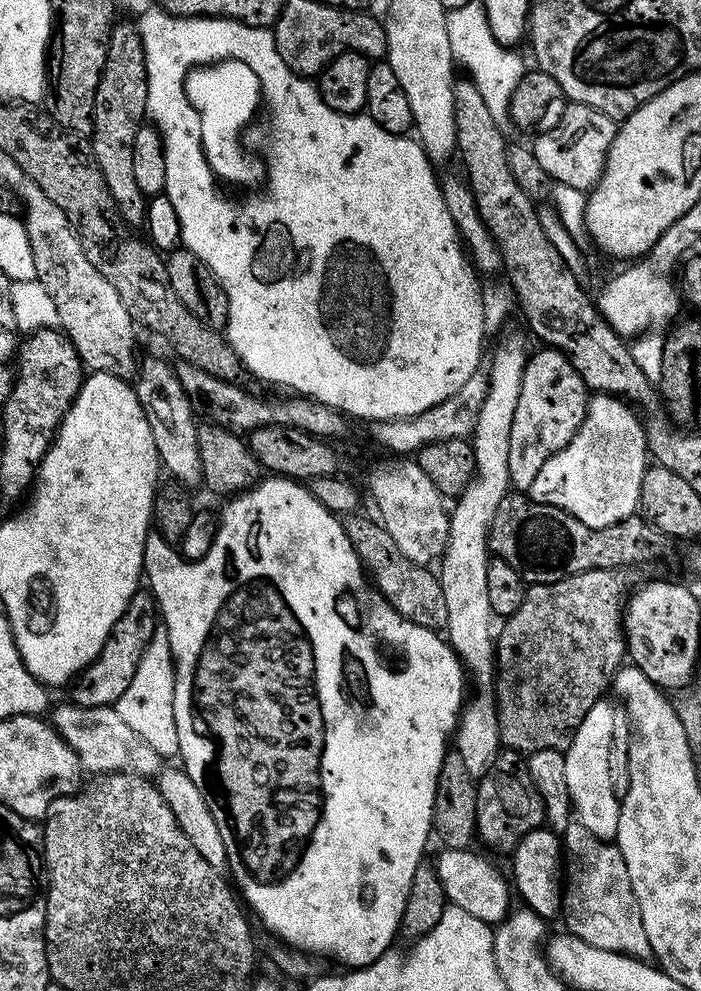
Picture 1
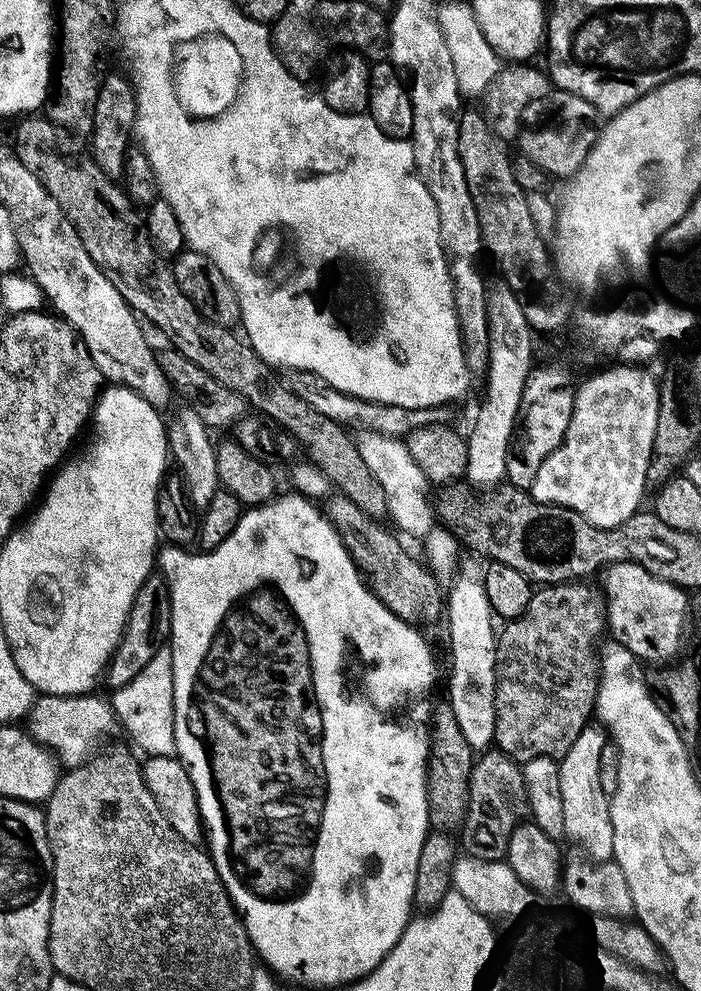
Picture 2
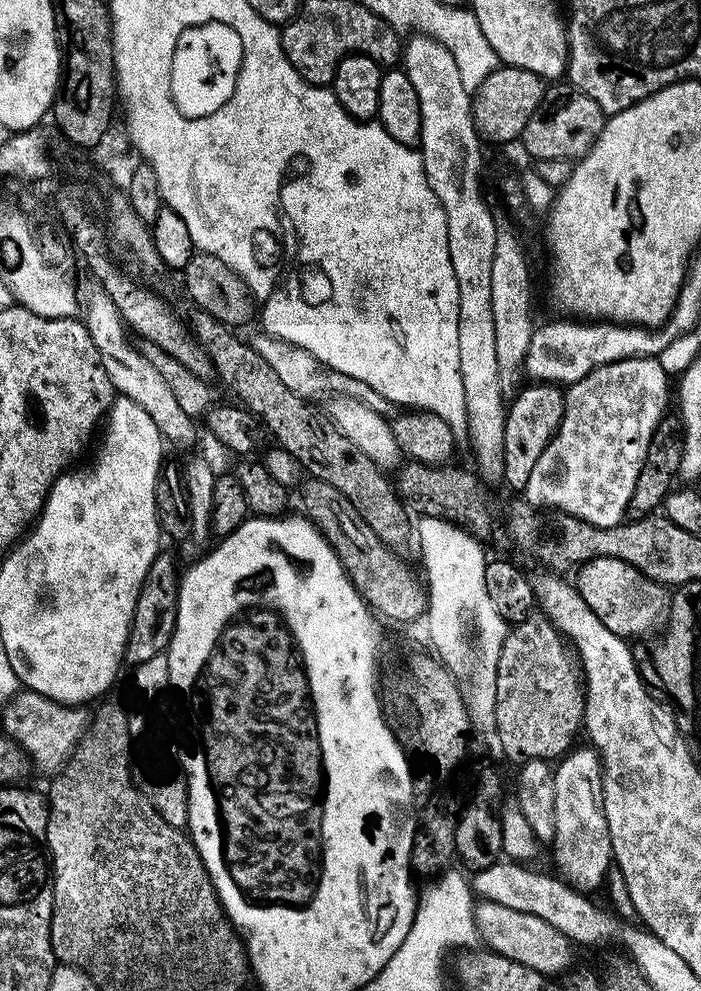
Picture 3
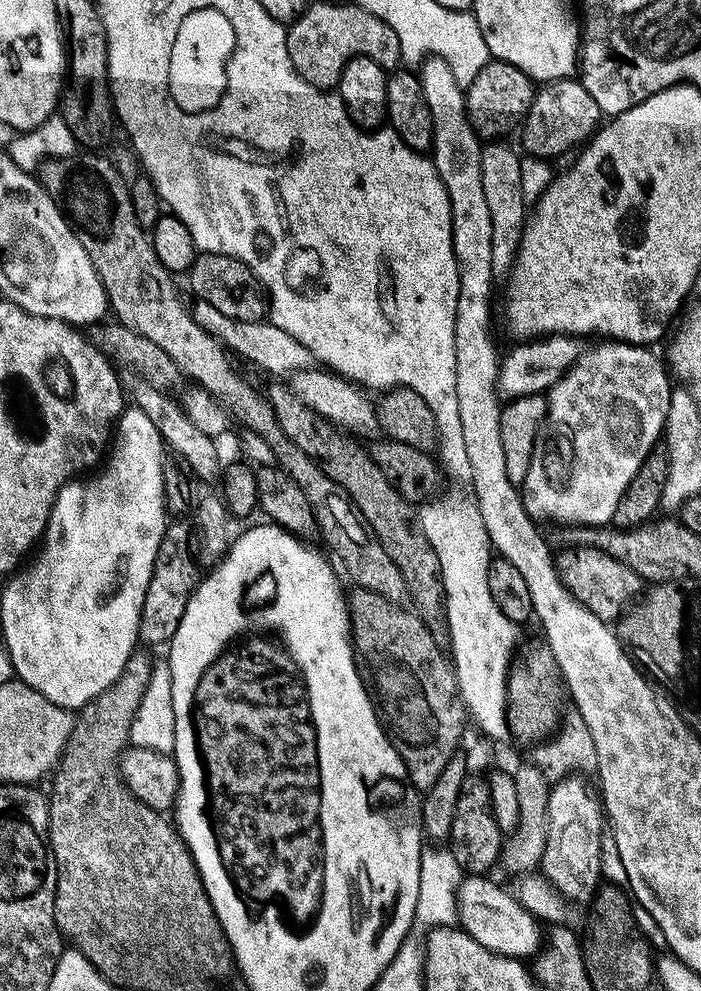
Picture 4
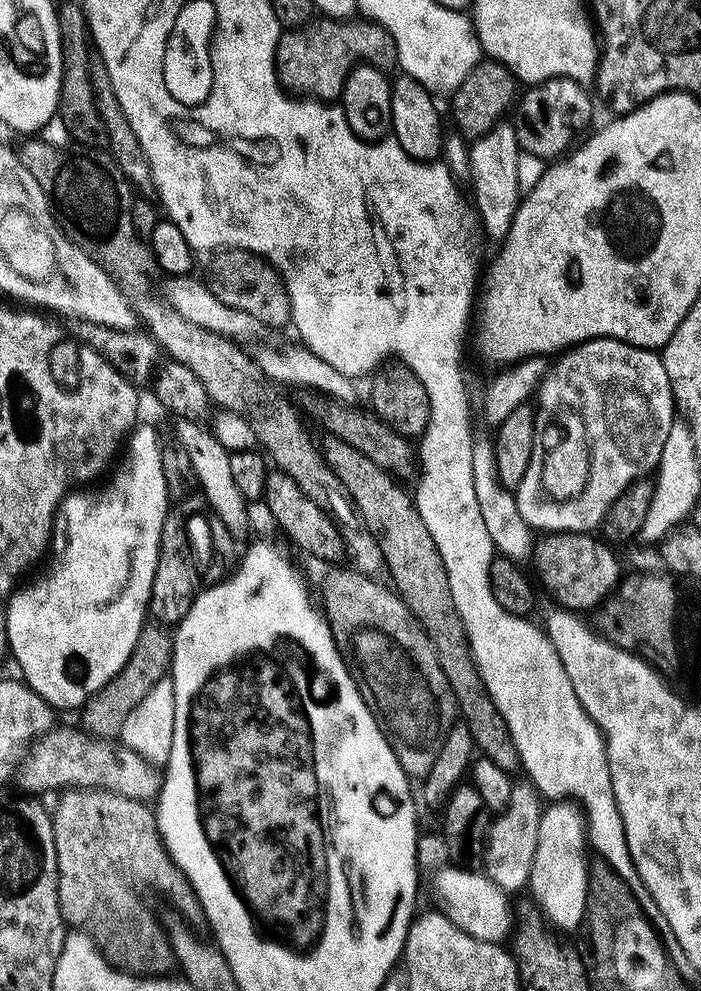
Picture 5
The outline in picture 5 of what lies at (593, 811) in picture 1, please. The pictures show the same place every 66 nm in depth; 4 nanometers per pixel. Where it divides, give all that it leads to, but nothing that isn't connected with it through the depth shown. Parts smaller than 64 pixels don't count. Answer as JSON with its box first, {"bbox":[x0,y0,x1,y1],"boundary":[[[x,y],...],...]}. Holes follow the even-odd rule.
{"bbox":[526,802,590,933],"boundary":[[[575,802],[549,803],[540,817],[538,850],[534,850],[526,888],[532,891],[535,907],[544,913],[545,921],[561,933],[574,931],[586,920],[590,860],[584,857],[584,848],[586,852],[586,817],[580,805]]]}

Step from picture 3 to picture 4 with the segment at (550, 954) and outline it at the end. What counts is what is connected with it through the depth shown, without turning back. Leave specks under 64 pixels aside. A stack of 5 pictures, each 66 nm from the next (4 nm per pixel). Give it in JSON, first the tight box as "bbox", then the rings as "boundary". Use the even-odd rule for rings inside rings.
{"bbox":[456,875,542,958],"boundary":[[[487,875],[468,876],[461,879],[456,890],[456,915],[459,927],[463,928],[474,942],[486,946],[494,954],[514,956],[517,958],[532,958],[542,947],[541,921],[531,916],[523,906],[516,901],[511,891],[499,888]]]}

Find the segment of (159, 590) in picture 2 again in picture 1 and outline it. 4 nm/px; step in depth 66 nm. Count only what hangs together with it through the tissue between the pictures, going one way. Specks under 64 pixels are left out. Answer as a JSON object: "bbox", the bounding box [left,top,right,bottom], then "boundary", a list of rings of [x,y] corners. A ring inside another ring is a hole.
{"bbox":[71,590,158,708],"boundary":[[[137,590],[130,606],[114,622],[114,630],[106,638],[102,650],[84,667],[80,675],[71,681],[71,703],[78,708],[111,708],[126,694],[126,686],[134,678],[134,670],[138,670],[138,662],[152,635],[158,630],[158,605],[148,590]]]}

